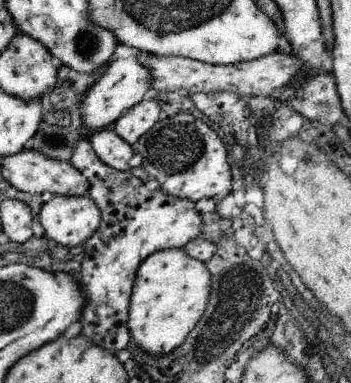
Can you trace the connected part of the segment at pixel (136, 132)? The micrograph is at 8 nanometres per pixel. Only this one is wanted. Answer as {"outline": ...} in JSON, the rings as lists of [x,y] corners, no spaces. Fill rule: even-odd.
{"outline":[[[145,98],[141,104],[135,104],[131,110],[127,110],[119,122],[113,122],[111,128],[127,144],[135,144],[139,138],[143,138],[145,132],[149,132],[155,122],[159,122],[159,112],[159,104],[153,98]]]}

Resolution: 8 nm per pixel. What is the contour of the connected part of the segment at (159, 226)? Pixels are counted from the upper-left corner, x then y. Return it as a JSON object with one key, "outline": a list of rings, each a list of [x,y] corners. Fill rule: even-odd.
{"outline":[[[89,136],[81,138],[71,152],[69,164],[87,178],[87,196],[99,206],[101,226],[83,244],[81,274],[77,278],[83,292],[81,332],[91,344],[115,352],[125,350],[131,344],[127,332],[127,310],[135,272],[139,264],[157,250],[183,248],[187,242],[199,236],[201,218],[193,208],[193,202],[167,196],[163,190],[147,190],[141,180],[129,172],[115,172],[111,166],[99,162],[91,150]]]}

